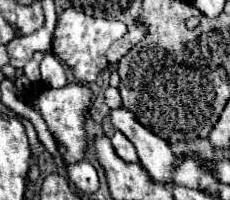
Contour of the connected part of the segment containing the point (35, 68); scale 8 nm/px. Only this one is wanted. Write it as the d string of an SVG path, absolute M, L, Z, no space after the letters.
M37 52L29 62L27 62L27 66L23 68L23 72L25 72L25 76L33 82L33 84L39 84L39 60L43 58L43 54L41 52Z

